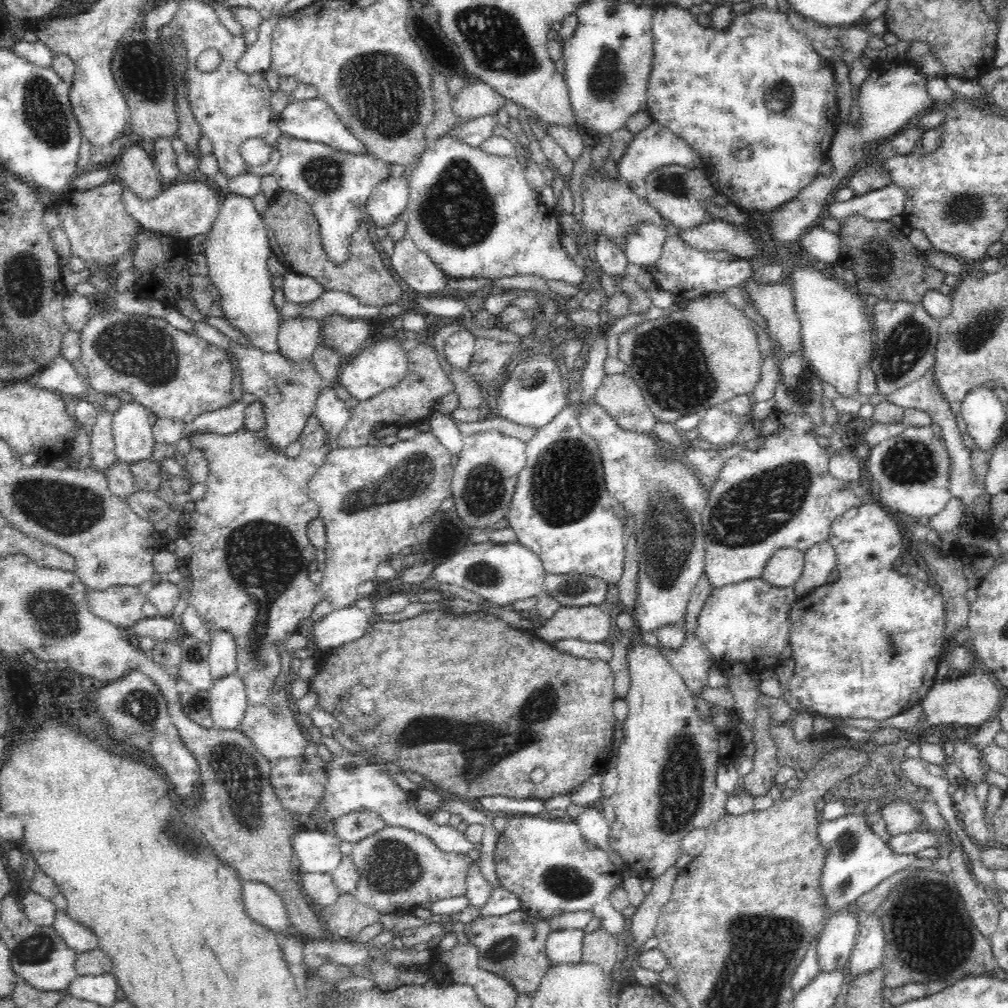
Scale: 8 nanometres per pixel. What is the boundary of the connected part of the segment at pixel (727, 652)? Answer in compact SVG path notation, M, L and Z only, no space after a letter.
M761 577L739 584L724 586L722 589L712 589L705 605L697 618L695 635L711 652L716 665L723 669L732 666L732 662L743 662L751 674L758 674L766 668L779 666L789 652L790 612L798 600L793 588L778 589L769 585Z

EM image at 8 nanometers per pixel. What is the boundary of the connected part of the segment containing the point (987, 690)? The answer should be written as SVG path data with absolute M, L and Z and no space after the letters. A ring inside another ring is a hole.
M976 663L968 675L956 680L945 680L944 684L932 684L920 700L923 714L926 715L926 724L942 726L943 724L978 727L992 719L992 714L1000 702L1000 687L990 673Z

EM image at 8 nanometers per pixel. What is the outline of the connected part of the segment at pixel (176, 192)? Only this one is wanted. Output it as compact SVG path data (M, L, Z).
M178 182L164 186L163 190L150 202L141 202L124 187L123 202L132 218L139 222L139 226L149 231L165 232L187 239L189 236L207 234L219 213L218 192L208 182Z

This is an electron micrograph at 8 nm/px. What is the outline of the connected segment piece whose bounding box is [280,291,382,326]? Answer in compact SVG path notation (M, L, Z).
M325 291L318 301L308 305L284 303L280 313L280 326L289 319L318 319L322 321L326 316L341 314L345 318L364 319L371 321L381 318L380 307L361 305L350 294L338 291Z

